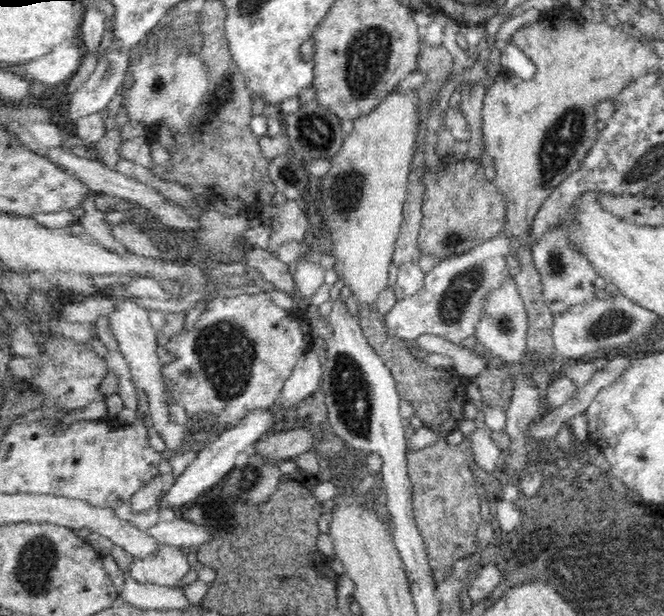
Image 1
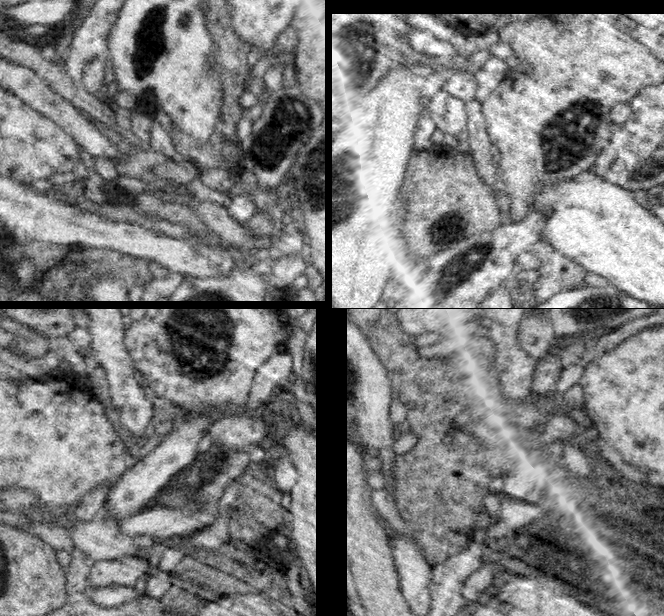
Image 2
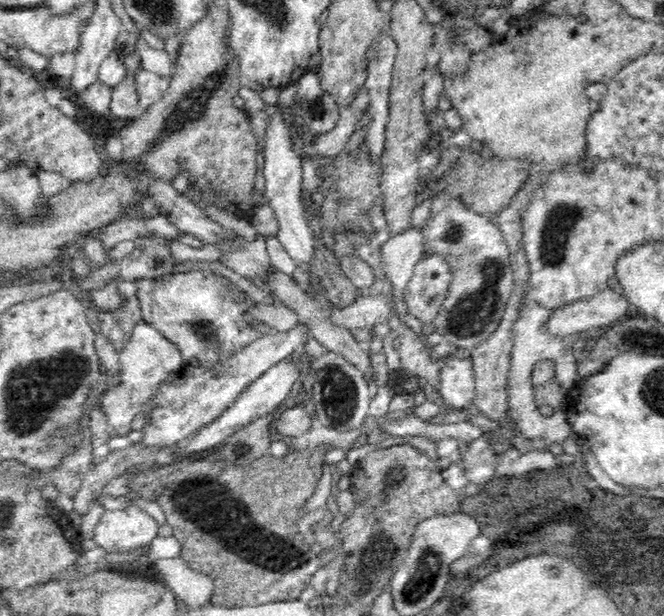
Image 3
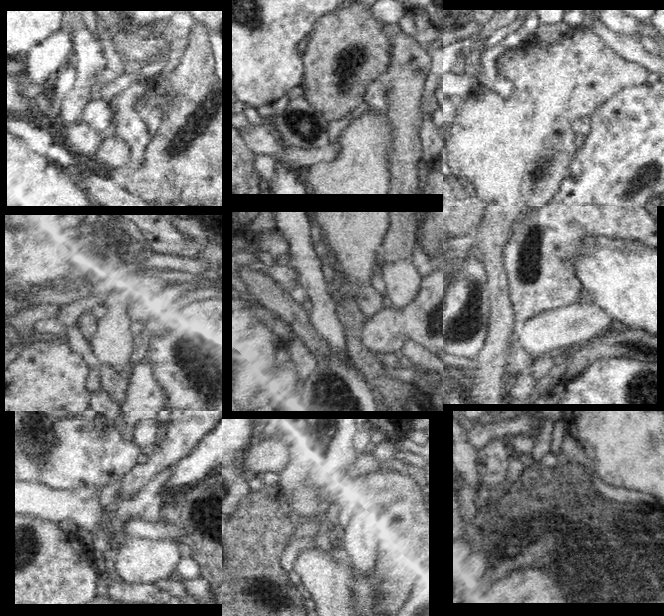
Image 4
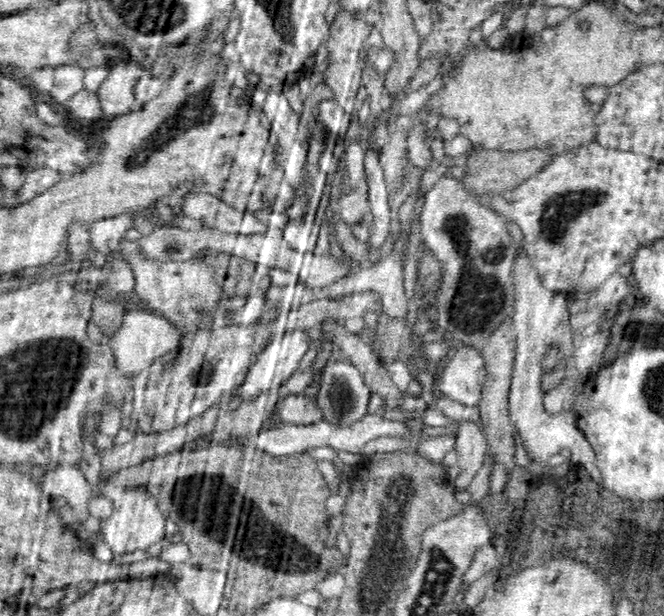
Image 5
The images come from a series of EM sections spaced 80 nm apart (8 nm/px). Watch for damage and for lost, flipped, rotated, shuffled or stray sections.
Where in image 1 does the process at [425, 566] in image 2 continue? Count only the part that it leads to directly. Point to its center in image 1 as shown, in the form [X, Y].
[363, 396]

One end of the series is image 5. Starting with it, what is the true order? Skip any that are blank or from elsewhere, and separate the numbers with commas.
5, 3, 4, 1, 2

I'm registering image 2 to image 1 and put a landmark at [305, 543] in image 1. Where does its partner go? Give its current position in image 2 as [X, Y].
[266, 526]

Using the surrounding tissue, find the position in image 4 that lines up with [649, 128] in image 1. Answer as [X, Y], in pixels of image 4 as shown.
[634, 146]

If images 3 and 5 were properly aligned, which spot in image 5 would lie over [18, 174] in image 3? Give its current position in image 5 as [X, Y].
[11, 176]

